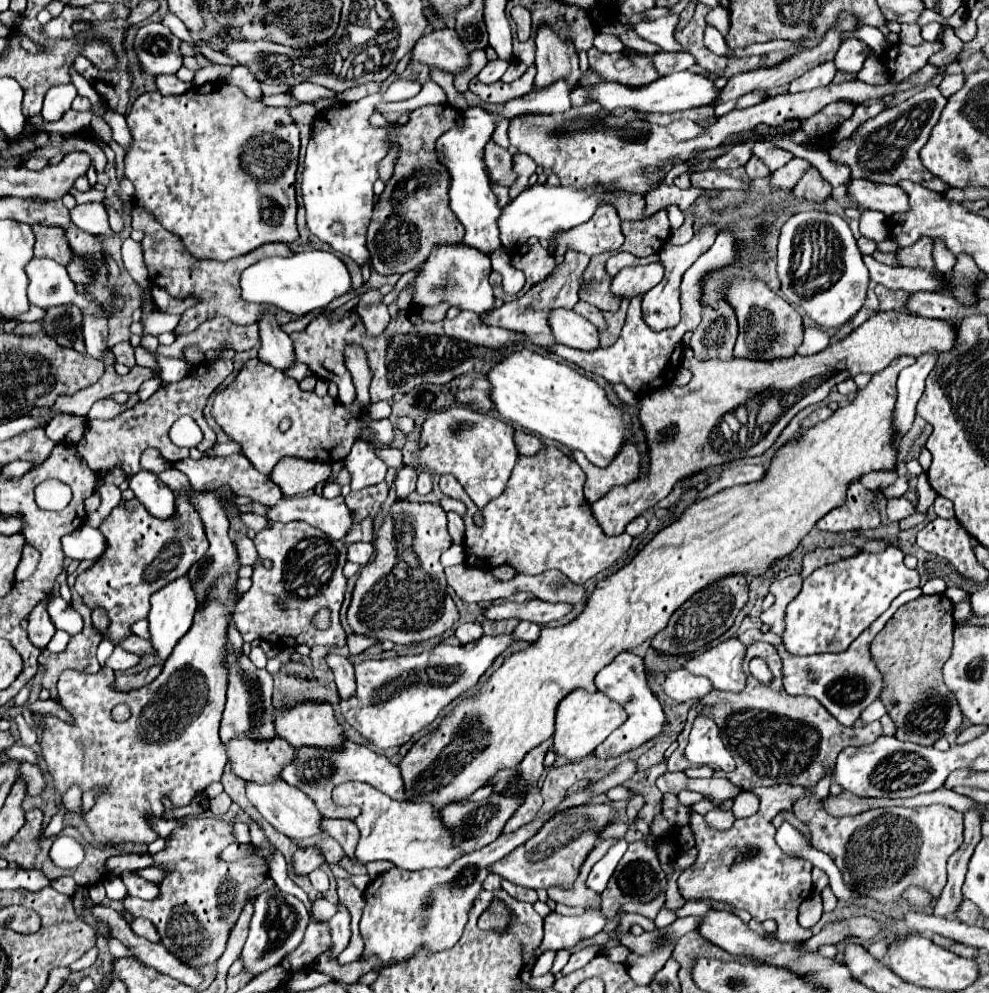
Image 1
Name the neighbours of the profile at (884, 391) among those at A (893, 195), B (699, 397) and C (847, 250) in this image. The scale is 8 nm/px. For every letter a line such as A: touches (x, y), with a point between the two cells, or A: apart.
A: apart
B: touches (892, 361)
C: apart

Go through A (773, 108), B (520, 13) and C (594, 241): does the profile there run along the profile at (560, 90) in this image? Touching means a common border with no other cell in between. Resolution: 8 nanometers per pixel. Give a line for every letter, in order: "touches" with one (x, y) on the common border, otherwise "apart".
A: touches (540, 113)
B: apart
C: apart

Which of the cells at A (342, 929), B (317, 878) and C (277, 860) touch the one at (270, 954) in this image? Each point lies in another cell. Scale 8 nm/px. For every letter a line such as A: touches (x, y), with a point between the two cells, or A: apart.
A: apart
B: apart
C: touches (296, 897)

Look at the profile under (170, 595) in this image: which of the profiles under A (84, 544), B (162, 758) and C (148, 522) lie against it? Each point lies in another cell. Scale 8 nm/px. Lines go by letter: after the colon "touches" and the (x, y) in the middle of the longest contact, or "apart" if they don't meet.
A: apart
B: touches (183, 635)
C: touches (159, 589)

